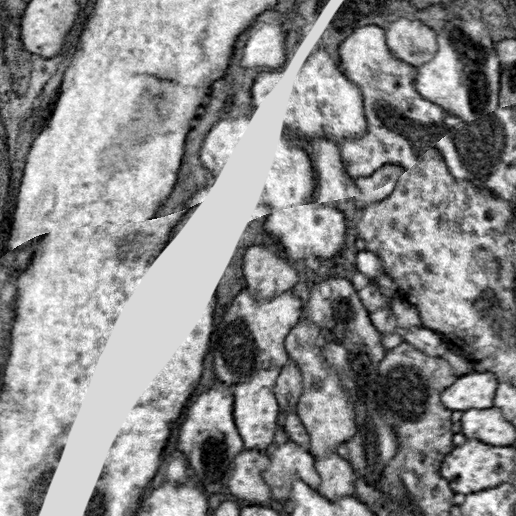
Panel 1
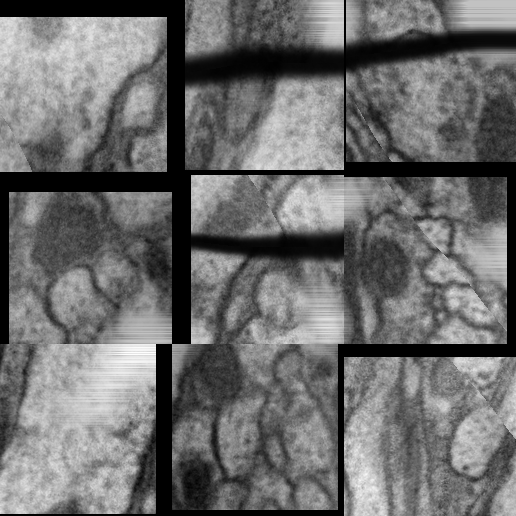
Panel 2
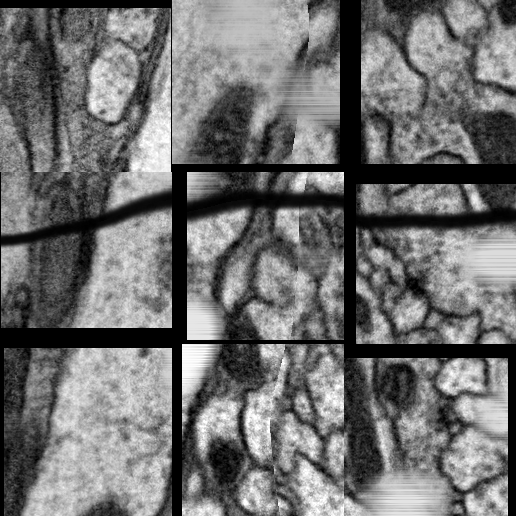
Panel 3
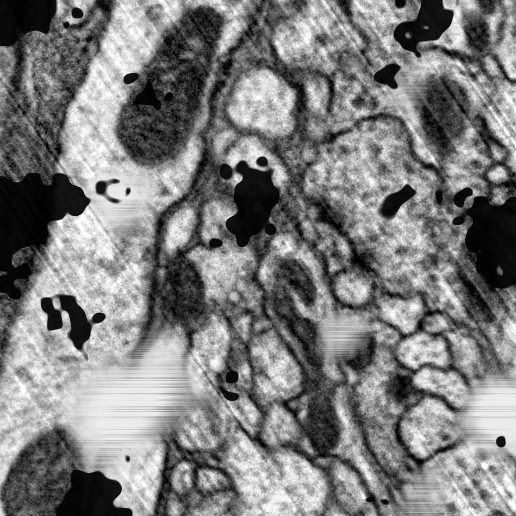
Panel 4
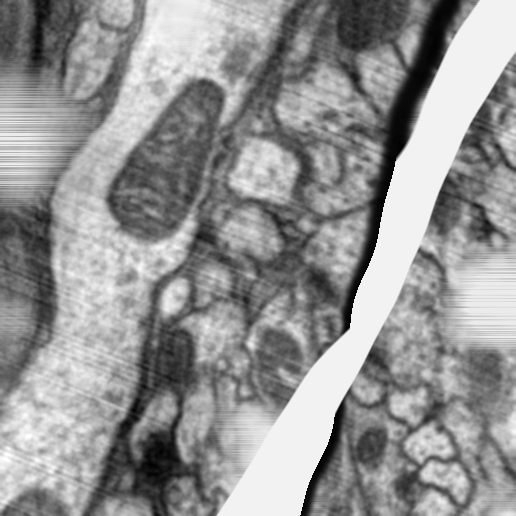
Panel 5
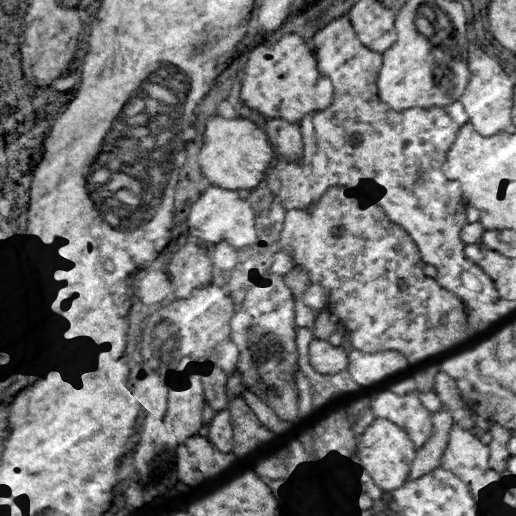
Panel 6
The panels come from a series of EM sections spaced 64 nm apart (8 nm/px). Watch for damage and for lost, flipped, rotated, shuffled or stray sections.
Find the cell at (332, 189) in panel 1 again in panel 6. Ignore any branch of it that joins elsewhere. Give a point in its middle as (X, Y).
(287, 138)

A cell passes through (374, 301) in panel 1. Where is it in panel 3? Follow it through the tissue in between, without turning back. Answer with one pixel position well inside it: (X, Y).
(381, 279)

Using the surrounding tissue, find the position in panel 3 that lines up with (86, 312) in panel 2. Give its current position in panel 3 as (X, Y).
(444, 60)

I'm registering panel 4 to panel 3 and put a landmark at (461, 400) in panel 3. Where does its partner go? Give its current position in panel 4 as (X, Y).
(422, 373)

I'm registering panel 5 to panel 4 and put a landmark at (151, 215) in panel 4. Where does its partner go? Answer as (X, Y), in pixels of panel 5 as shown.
(147, 285)

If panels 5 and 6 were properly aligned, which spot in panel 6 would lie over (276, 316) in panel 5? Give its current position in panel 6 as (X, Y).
(260, 308)

